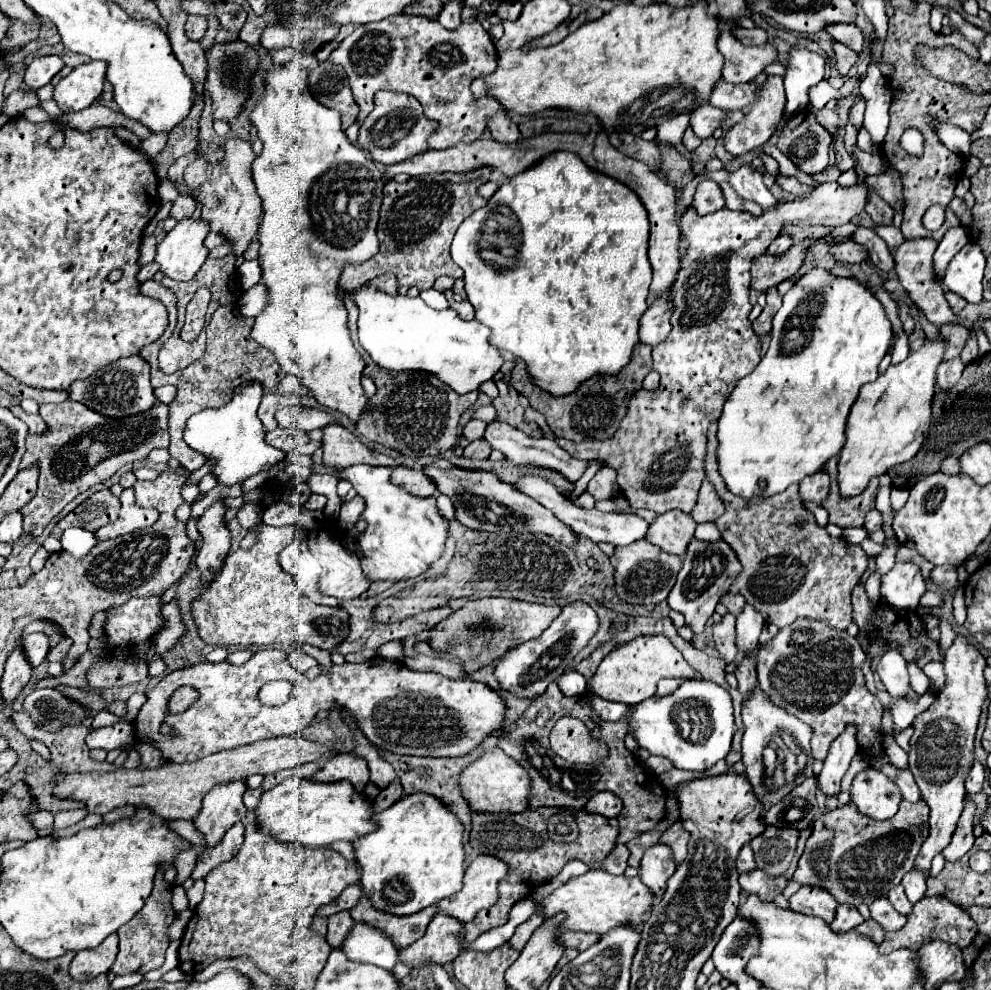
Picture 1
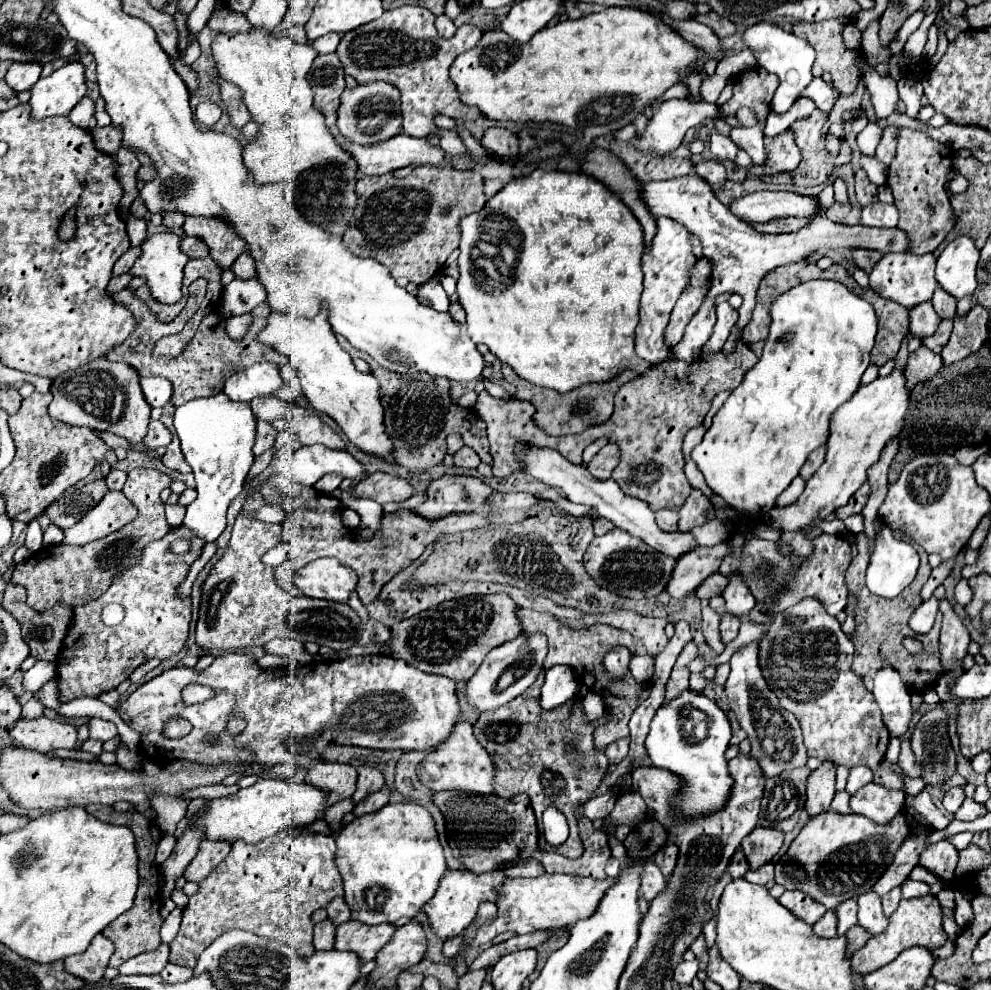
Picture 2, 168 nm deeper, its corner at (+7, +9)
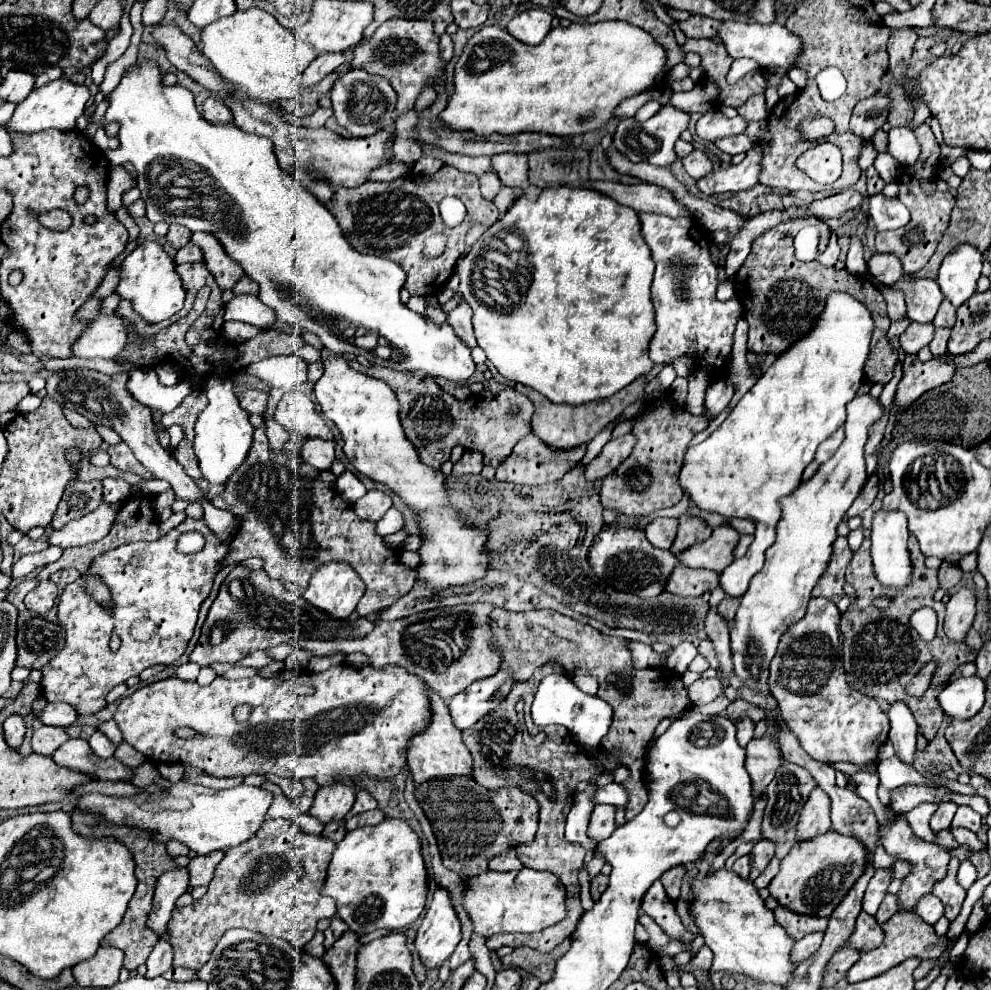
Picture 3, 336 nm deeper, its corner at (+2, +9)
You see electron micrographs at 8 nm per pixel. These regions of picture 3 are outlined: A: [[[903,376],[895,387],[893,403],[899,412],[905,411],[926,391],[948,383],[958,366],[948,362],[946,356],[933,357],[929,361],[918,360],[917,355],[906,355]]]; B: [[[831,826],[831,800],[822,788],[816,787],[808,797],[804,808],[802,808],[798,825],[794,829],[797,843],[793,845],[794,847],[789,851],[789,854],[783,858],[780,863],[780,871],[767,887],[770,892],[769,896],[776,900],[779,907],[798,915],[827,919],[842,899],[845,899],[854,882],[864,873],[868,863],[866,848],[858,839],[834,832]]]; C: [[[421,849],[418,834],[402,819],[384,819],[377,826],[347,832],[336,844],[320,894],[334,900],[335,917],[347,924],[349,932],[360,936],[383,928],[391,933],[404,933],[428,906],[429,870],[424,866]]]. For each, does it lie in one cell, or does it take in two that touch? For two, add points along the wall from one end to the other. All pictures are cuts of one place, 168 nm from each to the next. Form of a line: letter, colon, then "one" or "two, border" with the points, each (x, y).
A: one
B: two, border (831, 829), (816, 837), (797, 843)
C: one

